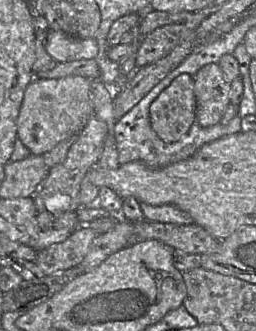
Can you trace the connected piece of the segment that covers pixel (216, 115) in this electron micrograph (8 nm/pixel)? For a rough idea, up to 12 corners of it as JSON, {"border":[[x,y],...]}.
{"border":[[218,65],[194,76],[196,122],[211,127],[230,104],[230,85]]}

